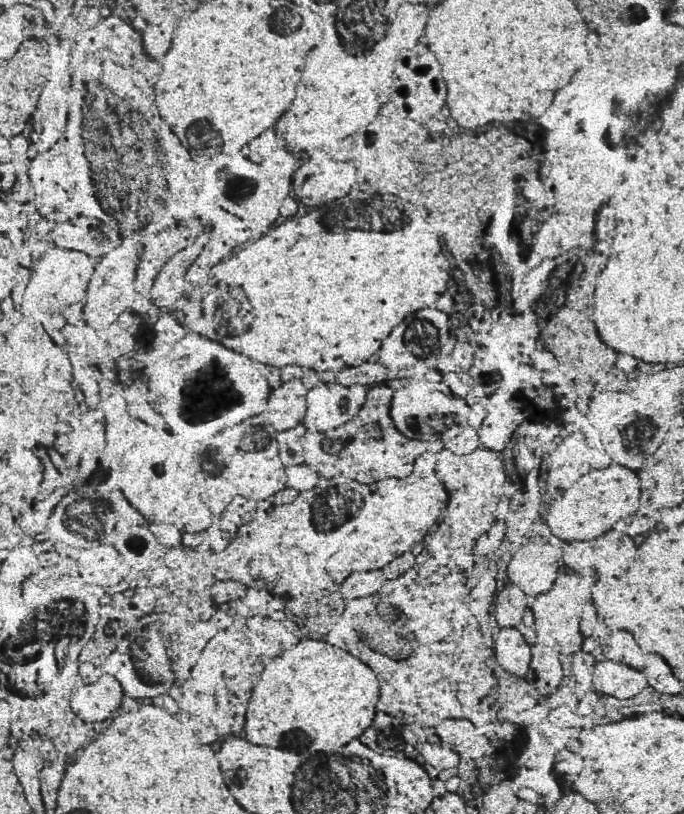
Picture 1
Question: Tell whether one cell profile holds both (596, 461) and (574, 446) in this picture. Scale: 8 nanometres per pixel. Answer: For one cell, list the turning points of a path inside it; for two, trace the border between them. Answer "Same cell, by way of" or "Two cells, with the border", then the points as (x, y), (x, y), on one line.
Same cell, by way of (583, 458)

